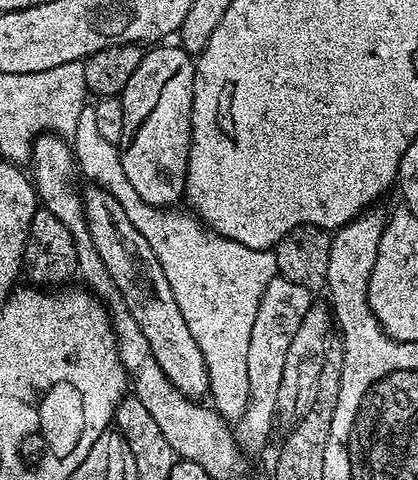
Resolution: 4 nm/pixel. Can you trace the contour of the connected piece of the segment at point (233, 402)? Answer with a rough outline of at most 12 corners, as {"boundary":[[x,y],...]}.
{"boundary":[[94,107],[80,173],[149,242],[201,346],[209,396],[238,422],[249,398],[259,263],[194,215],[146,204]]}

